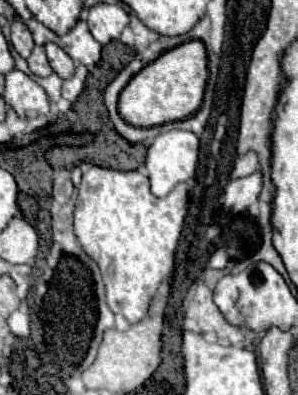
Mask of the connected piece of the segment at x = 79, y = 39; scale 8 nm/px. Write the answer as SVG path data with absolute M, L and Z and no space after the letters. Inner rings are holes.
M79 20L67 34L57 36L53 32L49 32L49 38L45 38L49 42L55 42L57 46L61 46L75 62L81 62L83 66L95 66L101 58L101 44L91 36L87 24L83 20Z

